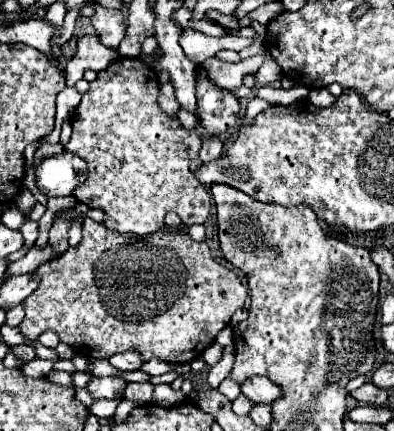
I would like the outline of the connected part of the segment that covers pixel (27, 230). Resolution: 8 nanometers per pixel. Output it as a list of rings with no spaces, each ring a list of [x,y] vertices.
[[[26,219],[24,221],[24,225],[20,227],[20,233],[24,235],[24,247],[32,247],[34,245],[34,241],[38,239],[38,223],[36,221],[30,221],[30,219]]]

